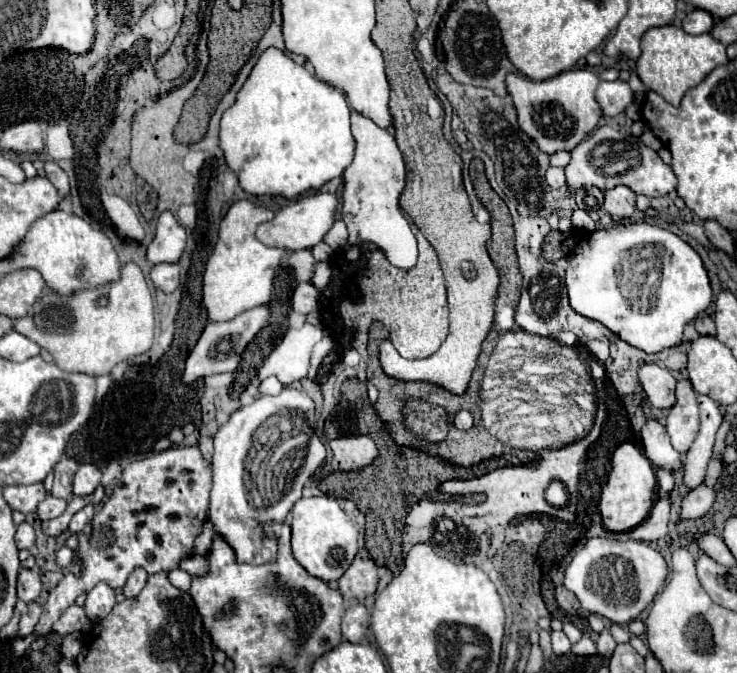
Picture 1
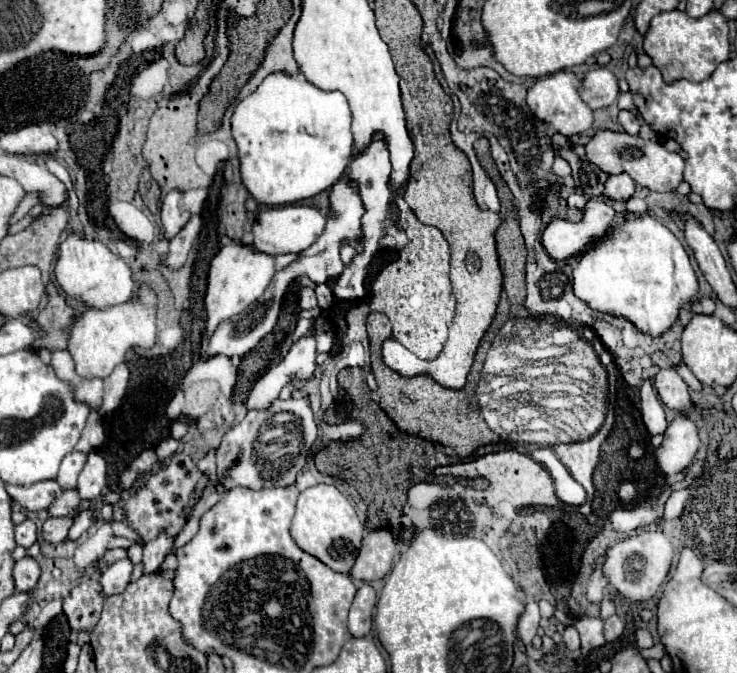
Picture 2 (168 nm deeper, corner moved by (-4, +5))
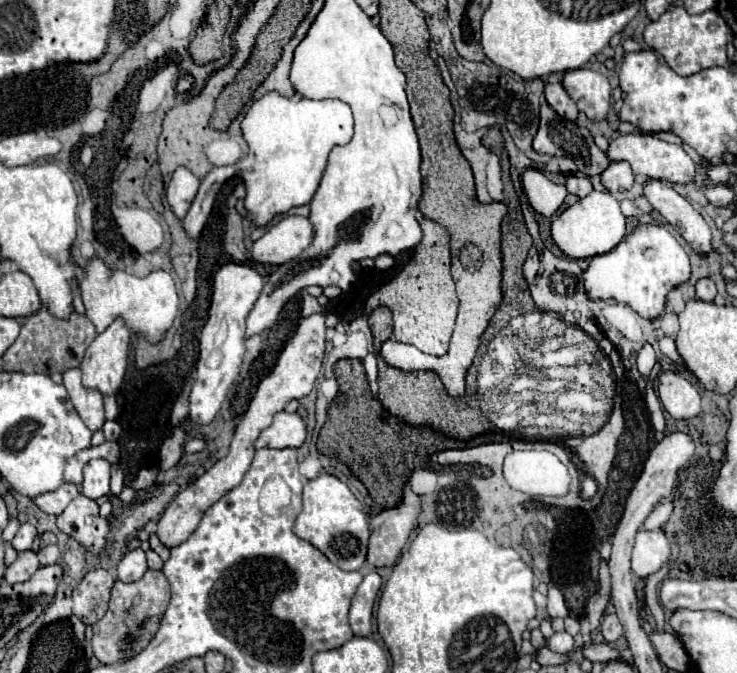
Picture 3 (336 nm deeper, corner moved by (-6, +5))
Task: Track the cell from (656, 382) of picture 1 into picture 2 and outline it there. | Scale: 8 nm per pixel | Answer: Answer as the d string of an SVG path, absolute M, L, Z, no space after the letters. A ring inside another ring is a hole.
M660 368L654 376L654 388L658 390L660 400L672 410L686 410L690 408L690 394L686 382L674 368Z

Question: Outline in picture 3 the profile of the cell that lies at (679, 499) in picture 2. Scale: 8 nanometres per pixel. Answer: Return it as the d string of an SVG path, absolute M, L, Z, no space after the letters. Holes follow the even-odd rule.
M660 502L660 504L656 504L656 508L652 510L652 514L646 518L644 528L646 530L655 530L662 527L670 514L672 514L672 502Z

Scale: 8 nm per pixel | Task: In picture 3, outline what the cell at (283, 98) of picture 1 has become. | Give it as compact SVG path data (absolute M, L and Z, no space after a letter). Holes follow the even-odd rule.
M270 92L256 100L242 120L242 134L248 142L248 156L236 164L246 184L244 208L254 228L266 228L278 214L304 206L312 200L322 180L326 160L336 144L352 138L352 112L340 100L308 100L300 96L286 98Z

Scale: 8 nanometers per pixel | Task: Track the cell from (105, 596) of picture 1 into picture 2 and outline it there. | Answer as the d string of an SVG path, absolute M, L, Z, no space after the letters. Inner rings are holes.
M128 558L110 564L102 576L100 576L100 584L106 596L114 596L114 594L122 594L128 586L130 580L130 572L132 572L132 564Z

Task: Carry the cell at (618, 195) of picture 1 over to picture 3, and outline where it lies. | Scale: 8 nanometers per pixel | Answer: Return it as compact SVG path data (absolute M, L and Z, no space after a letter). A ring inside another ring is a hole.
M610 162L608 168L602 172L602 184L608 192L626 192L634 184L634 174L628 162Z

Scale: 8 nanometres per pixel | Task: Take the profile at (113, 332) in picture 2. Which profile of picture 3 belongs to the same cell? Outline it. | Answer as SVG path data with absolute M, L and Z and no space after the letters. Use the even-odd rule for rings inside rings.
M122 320L98 334L96 340L84 354L82 360L82 384L102 394L116 394L122 386L126 364L128 364L130 330Z

